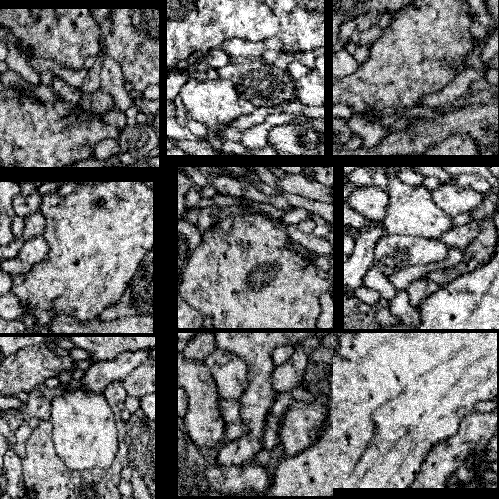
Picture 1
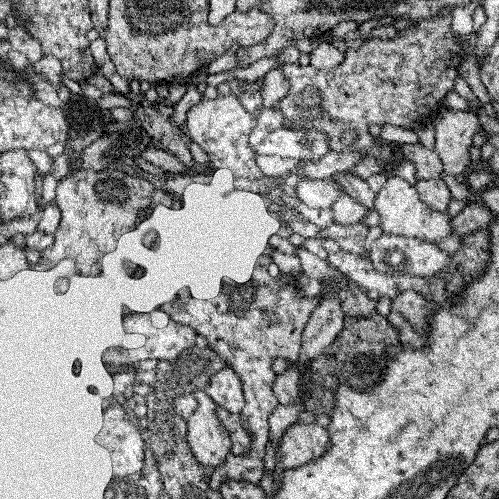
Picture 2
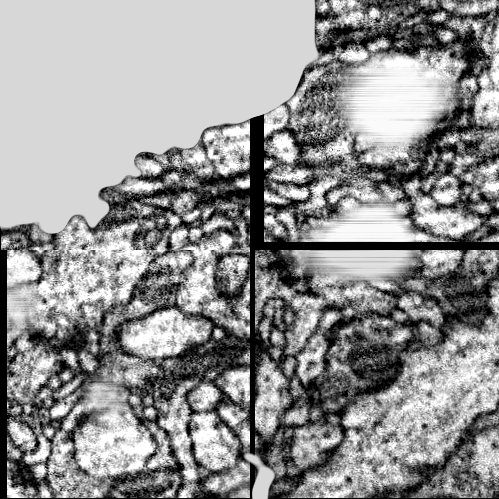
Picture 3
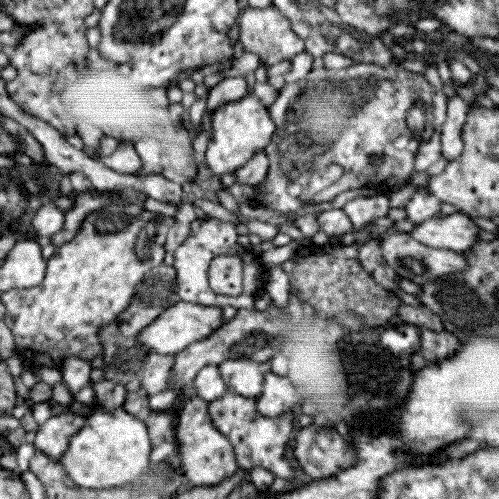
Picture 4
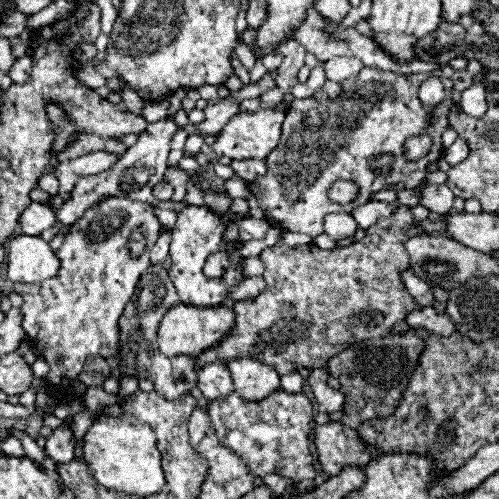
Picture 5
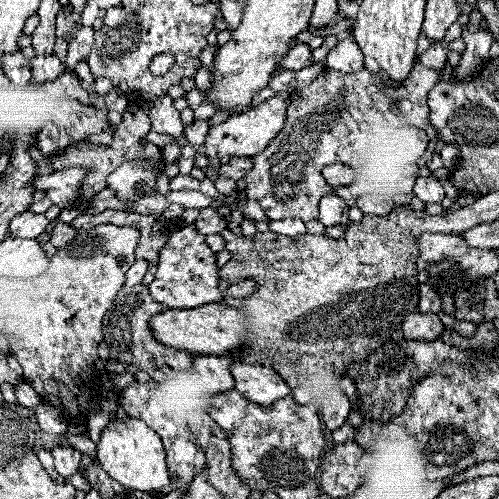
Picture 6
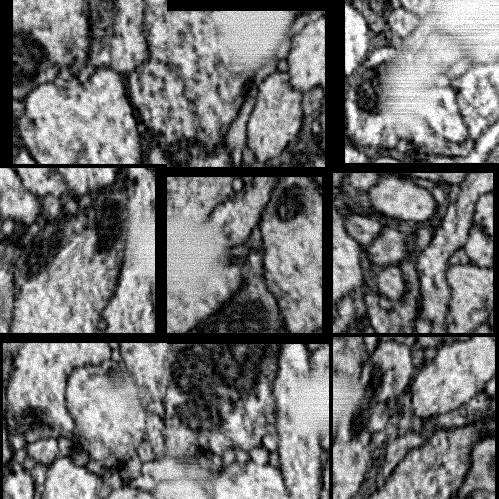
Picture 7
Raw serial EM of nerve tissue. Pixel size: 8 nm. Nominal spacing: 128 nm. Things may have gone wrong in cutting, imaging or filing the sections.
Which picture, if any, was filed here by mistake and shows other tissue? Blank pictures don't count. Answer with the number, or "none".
7

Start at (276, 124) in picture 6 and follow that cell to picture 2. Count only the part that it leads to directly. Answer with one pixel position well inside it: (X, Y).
(220, 125)

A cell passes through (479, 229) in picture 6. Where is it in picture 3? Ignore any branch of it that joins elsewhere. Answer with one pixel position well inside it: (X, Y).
(445, 222)

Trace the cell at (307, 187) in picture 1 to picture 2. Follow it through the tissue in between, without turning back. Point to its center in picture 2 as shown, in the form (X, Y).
(318, 195)

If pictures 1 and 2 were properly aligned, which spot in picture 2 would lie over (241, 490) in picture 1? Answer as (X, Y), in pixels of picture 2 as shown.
(240, 498)

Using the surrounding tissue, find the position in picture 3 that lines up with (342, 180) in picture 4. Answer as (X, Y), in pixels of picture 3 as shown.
(357, 169)

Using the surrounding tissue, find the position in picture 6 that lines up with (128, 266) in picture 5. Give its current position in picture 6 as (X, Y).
(111, 271)

